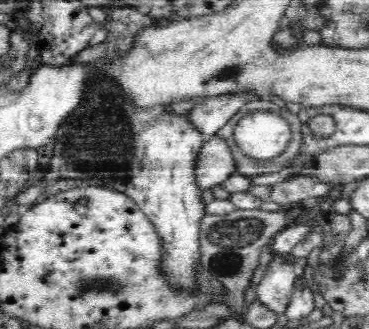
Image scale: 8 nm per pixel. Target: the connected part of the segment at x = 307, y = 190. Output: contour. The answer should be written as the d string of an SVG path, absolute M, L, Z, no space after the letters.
M293 176L267 185L269 188L268 200L277 202L282 206L291 202L300 202L316 196L325 196L331 190L331 184L304 176Z

